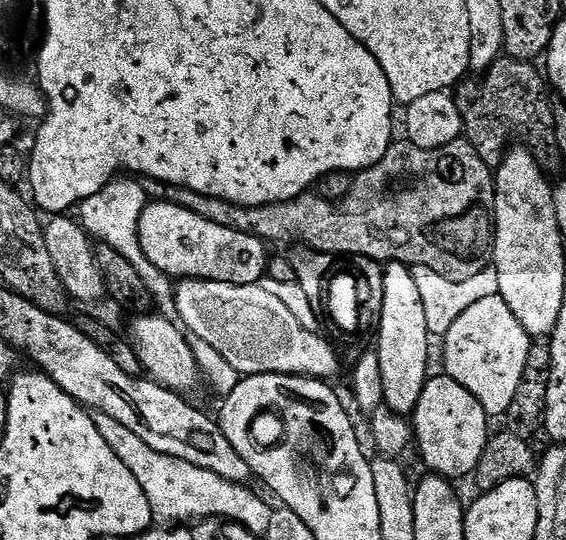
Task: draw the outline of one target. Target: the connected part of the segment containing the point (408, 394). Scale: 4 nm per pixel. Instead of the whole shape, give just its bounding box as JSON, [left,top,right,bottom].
[376,263,432,417]

